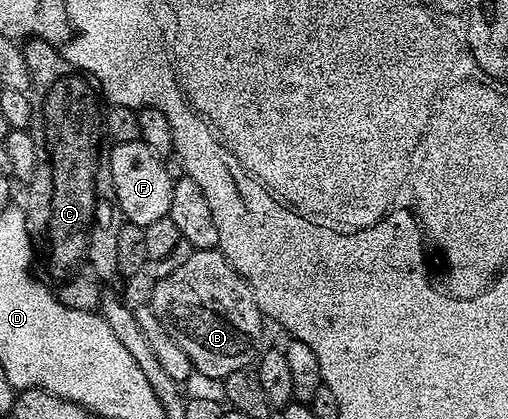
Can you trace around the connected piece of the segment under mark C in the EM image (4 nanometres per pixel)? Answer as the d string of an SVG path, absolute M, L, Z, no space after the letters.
M30 38L23 43L26 66L32 75L30 95L32 98L32 127L34 150L38 150L38 166L32 179L27 181L28 233L38 264L44 267L38 279L52 295L68 308L99 309L102 287L107 280L118 276L118 230L122 223L120 209L116 207L114 182L108 161L106 133L102 115L102 96L97 85L79 68L68 61L57 45L44 39Z

